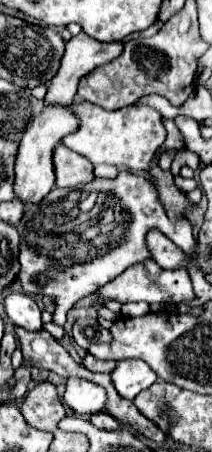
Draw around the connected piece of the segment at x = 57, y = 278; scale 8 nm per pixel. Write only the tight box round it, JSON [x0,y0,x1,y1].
[16,170,196,326]

